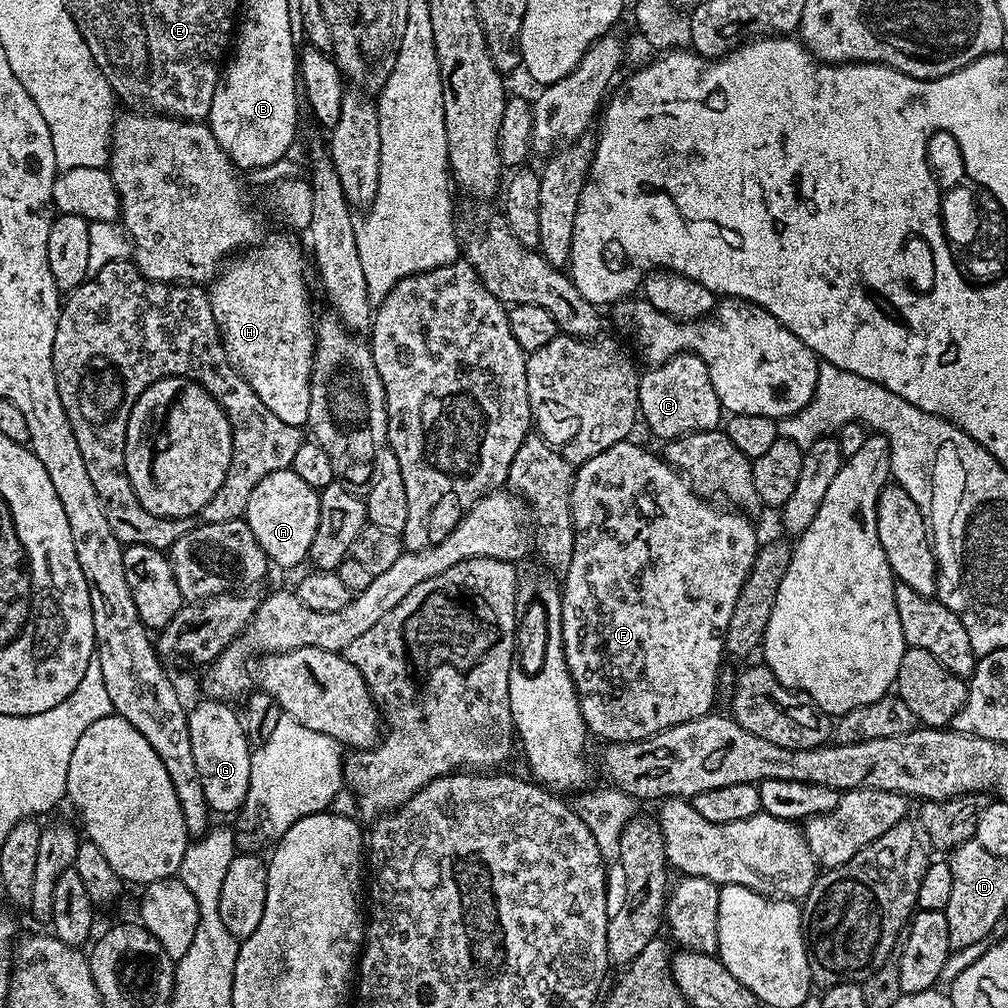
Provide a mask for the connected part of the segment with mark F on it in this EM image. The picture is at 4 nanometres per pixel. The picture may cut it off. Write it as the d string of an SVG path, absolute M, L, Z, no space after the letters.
M631 439L618 442L614 446L610 446L610 450L602 450L602 454L594 454L594 458L590 458L585 464L579 465L575 469L574 479L572 481L572 525L574 526L574 550L570 558L570 566L567 572L562 576L562 640L564 642L564 657L566 664L572 675L572 681L576 687L576 693L580 695L580 709L582 710L582 718L584 724L588 727L589 733L593 737L601 736L604 742L615 742L618 744L627 744L629 740L647 740L648 737L656 732L661 732L667 728L678 726L682 722L690 722L699 716L707 716L713 711L712 703L716 700L716 679L720 676L720 659L725 659L724 651L724 634L728 630L730 622L730 614L734 614L734 606L738 602L738 594L742 594L742 586L746 582L746 578L750 574L750 570L754 566L754 558L758 551L758 539L756 540L756 528L751 524L747 515L741 514L736 510L728 510L732 512L719 512L705 497L700 496L692 485L668 463L667 460L656 456L652 452L647 452L640 444L632 444Z

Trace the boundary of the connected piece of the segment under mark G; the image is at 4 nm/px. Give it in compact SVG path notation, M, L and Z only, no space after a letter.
M204 698L204 701L188 713L188 726L190 728L190 746L194 750L194 766L198 766L198 778L202 778L202 794L206 794L206 802L213 813L232 812L239 813L244 807L246 790L250 786L250 758L252 748L243 719L238 715L231 703L221 702L216 698Z

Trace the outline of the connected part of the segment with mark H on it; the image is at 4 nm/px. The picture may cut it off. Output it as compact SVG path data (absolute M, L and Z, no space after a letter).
M271 236L233 255L221 267L216 279L211 281L208 301L214 322L220 328L228 361L236 366L236 371L244 377L254 394L262 398L266 410L282 418L282 422L303 429L310 414L310 374L316 353L314 315L308 301L308 284L304 281L306 252L288 236Z

